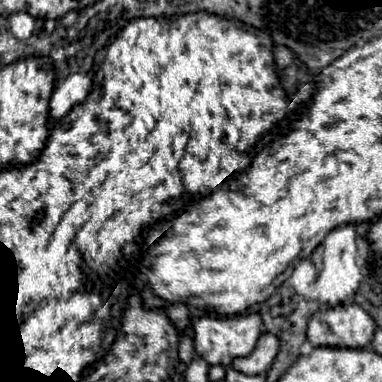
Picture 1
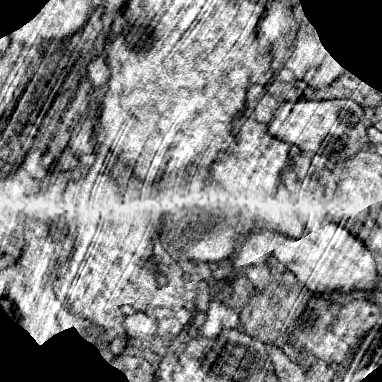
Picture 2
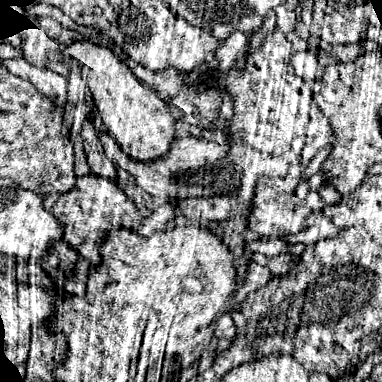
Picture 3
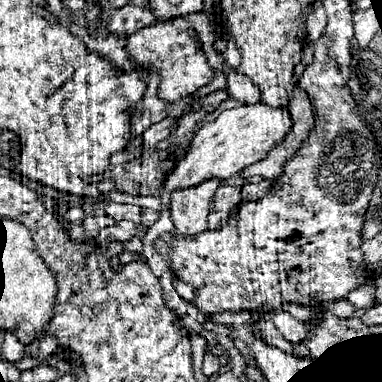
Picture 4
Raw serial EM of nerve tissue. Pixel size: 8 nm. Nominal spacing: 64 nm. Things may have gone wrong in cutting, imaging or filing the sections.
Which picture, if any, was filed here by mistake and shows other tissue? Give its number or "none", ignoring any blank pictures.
1

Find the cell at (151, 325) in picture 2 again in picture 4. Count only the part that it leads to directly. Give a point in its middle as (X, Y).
(294, 332)

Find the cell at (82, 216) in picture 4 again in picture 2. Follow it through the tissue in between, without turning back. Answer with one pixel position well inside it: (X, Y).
(97, 72)

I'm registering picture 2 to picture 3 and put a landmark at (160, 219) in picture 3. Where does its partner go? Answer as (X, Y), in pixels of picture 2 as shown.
(199, 172)

